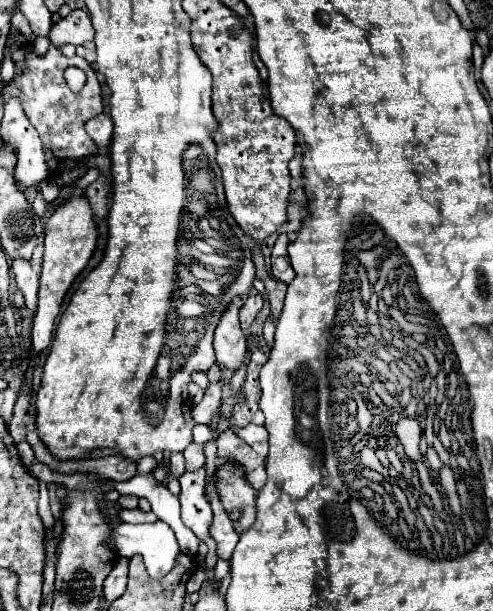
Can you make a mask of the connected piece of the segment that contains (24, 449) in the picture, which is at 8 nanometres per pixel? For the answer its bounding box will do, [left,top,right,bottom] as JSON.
[16,440,35,470]

